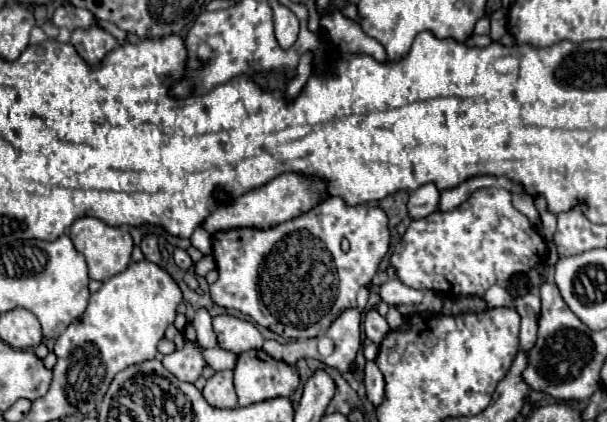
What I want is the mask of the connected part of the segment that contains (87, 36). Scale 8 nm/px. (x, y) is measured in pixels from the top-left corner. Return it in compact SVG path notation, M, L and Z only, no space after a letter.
M96 25L90 29L76 29L72 33L70 43L76 47L80 57L90 65L98 63L100 59L104 59L106 53L110 53L112 49L118 47L116 39L108 31L96 27Z

